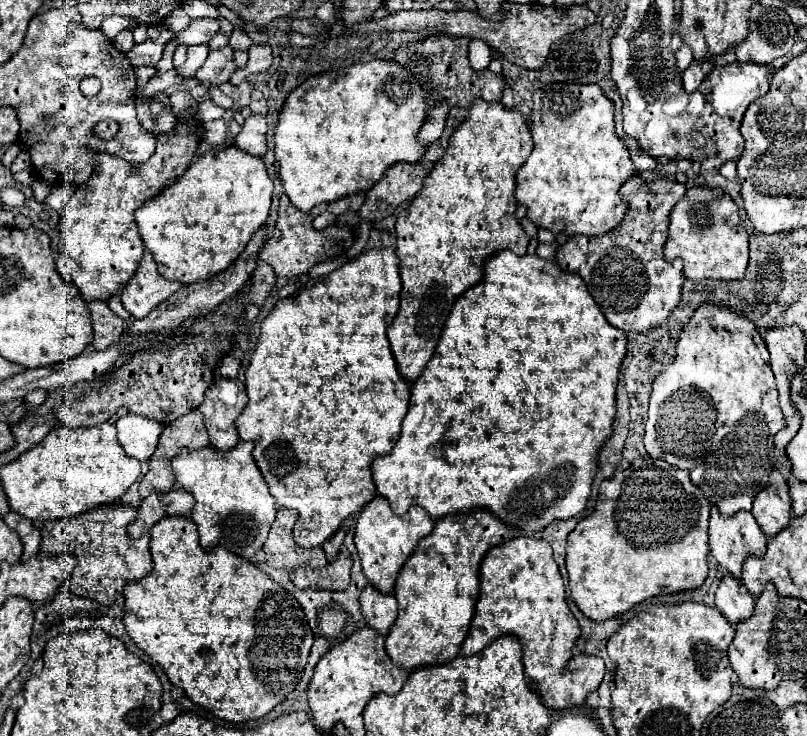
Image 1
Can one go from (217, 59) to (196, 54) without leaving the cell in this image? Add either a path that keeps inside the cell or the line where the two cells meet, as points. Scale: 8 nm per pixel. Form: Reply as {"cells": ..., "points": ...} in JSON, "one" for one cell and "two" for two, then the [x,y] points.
{"cells":"two","points":[[194,76],[195,73],[201,68],[201,65],[204,64],[206,58],[208,58],[209,50]]}

